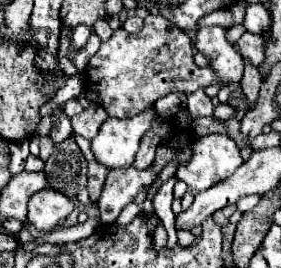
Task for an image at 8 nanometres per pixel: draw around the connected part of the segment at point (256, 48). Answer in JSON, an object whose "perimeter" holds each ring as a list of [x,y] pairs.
{"perimeter":[[[240,37],[238,41],[238,51],[248,57],[256,67],[264,61],[264,49],[262,49],[262,37]]]}

